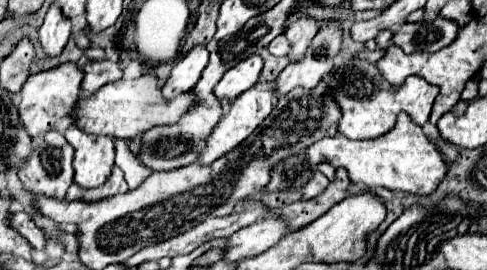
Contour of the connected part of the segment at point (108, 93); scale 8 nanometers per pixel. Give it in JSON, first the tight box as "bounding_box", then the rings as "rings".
{"bounding_box":[71,74,195,138],"rings":[[[145,74],[135,80],[117,80],[109,82],[89,98],[79,98],[77,106],[71,112],[73,122],[81,126],[87,134],[95,136],[111,136],[111,138],[135,138],[153,126],[175,124],[183,112],[187,112],[195,104],[195,96],[185,92],[171,102],[165,102],[161,96],[159,80],[151,74]]]}

